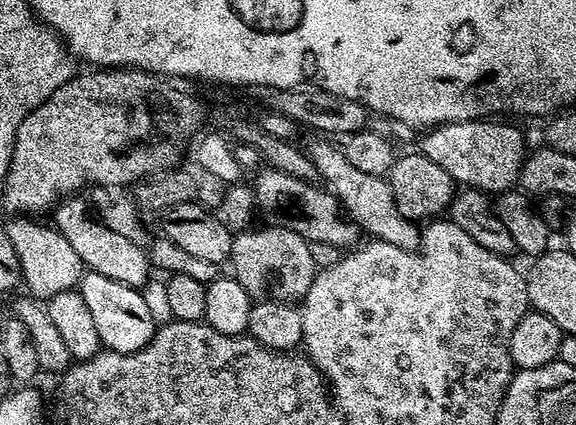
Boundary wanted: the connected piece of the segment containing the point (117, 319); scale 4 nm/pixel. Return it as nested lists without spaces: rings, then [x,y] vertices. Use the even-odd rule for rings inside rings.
[[[86,271],[82,275],[79,291],[83,302],[91,309],[95,326],[99,329],[102,345],[111,352],[138,352],[147,342],[151,342],[155,331],[153,312],[145,301],[145,292],[123,286],[115,278],[103,278],[103,274]]]

